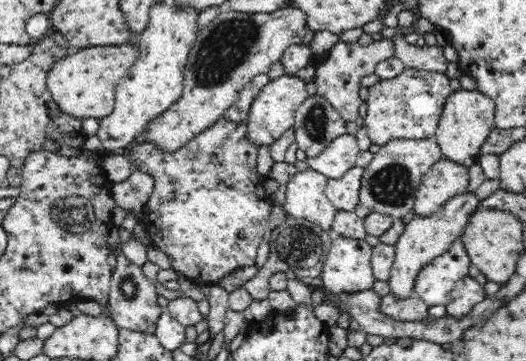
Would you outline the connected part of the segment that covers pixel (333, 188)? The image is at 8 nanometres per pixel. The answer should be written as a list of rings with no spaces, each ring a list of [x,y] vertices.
[[[356,164],[338,179],[328,179],[325,194],[327,198],[339,209],[351,211],[358,205],[358,189],[364,168]]]

